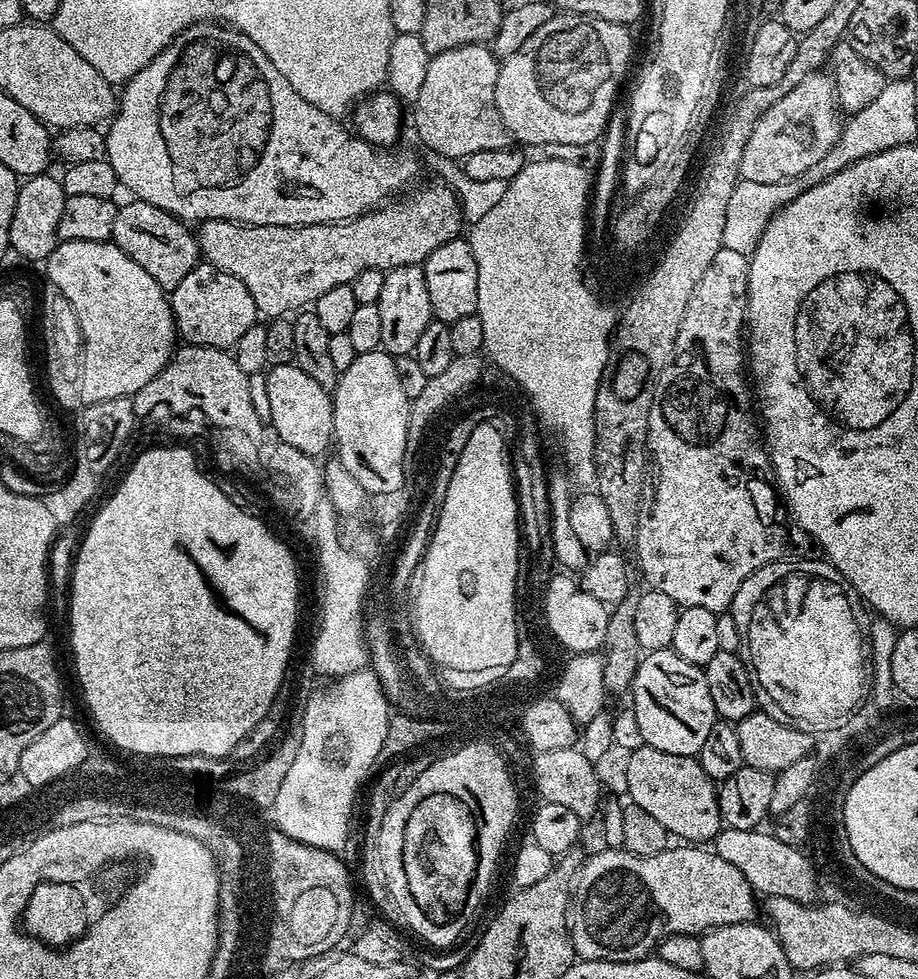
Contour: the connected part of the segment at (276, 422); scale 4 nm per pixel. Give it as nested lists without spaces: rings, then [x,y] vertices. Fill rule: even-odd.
[[[274,364],[267,369],[268,381],[266,394],[270,394],[270,428],[276,431],[276,440],[290,442],[297,450],[307,456],[323,457],[327,448],[334,444],[334,414],[329,389],[318,386],[314,378],[310,378],[295,364]]]

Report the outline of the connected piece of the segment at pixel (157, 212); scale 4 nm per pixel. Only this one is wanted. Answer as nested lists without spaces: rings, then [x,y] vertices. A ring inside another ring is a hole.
[[[135,198],[129,201],[129,204],[121,203],[117,207],[111,243],[119,246],[122,254],[138,262],[138,266],[142,266],[142,270],[146,270],[146,274],[150,274],[150,278],[154,278],[154,282],[158,282],[158,286],[170,294],[178,282],[182,282],[182,278],[186,278],[186,274],[190,274],[190,270],[201,263],[196,232],[188,229],[191,227],[180,217],[172,216],[150,202]]]

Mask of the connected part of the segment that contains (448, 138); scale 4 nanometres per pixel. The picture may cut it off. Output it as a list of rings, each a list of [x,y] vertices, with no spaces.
[[[483,44],[458,46],[431,57],[422,90],[414,103],[416,136],[430,151],[459,161],[470,154],[478,154],[478,150],[509,147],[510,133],[496,105],[500,65],[491,47]]]

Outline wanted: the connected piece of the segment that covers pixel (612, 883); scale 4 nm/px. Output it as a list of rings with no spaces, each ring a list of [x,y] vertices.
[[[605,847],[581,863],[570,901],[572,945],[580,960],[646,960],[668,936],[700,936],[718,926],[757,919],[758,896],[742,870],[707,847],[680,847],[649,856]]]

